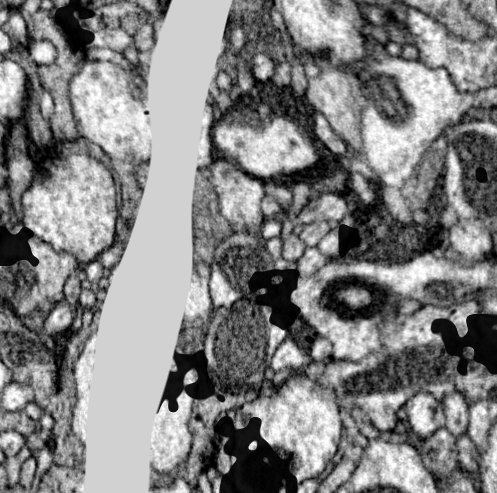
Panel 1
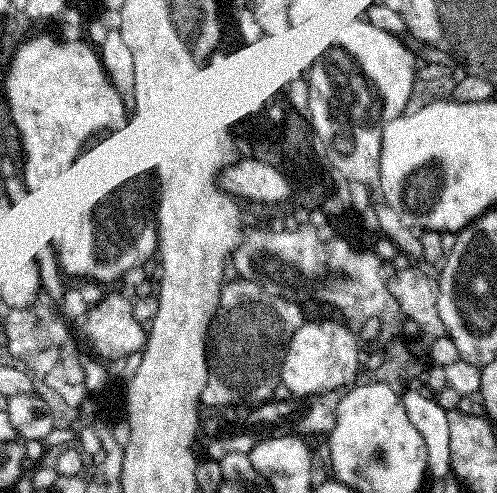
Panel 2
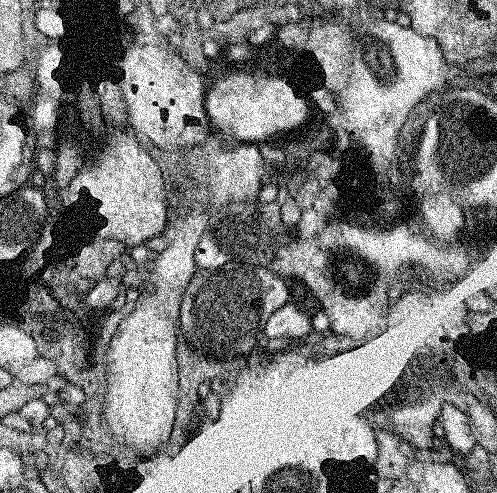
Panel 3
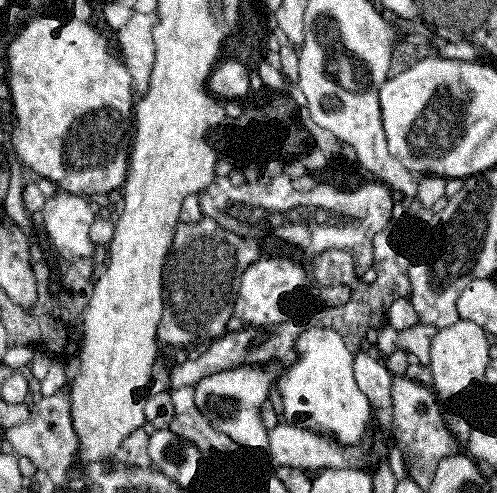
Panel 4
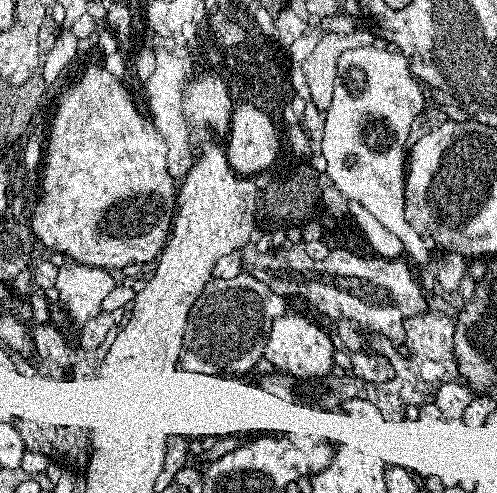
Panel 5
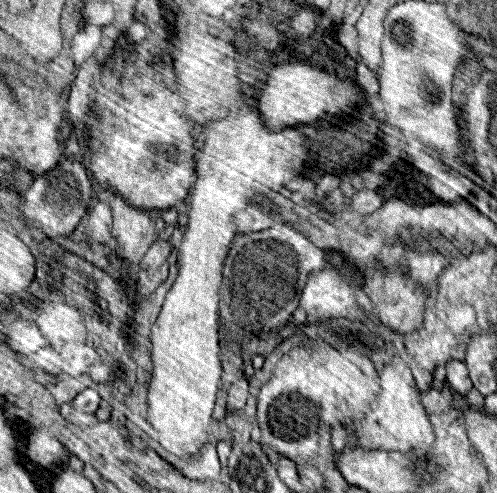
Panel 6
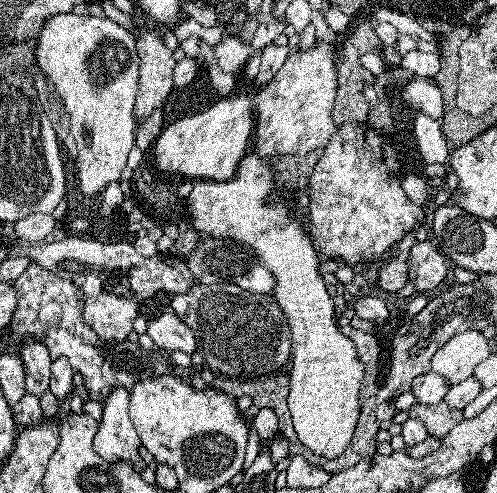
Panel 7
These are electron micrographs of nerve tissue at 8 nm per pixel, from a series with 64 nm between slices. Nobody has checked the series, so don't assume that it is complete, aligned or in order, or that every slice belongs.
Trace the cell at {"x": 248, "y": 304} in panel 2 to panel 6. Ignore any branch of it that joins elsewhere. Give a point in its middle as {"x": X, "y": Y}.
{"x": 262, "y": 279}

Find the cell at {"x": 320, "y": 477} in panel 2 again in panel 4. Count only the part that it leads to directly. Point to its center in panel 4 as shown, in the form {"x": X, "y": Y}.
{"x": 270, "y": 417}

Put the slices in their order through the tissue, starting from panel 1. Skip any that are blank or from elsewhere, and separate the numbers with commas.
1, 3, 7, 6, 5, 4, 2

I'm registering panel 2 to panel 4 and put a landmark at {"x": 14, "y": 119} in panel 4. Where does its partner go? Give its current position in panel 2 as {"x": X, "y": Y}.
{"x": 26, "y": 155}

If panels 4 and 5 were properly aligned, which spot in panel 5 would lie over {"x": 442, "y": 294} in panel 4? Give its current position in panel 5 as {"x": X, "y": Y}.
{"x": 488, "y": 377}

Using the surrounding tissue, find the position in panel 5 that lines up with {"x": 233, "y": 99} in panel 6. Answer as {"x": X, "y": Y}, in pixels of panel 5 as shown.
{"x": 204, "y": 146}

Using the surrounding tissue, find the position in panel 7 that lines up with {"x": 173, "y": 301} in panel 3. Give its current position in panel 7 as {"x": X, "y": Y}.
{"x": 301, "y": 330}

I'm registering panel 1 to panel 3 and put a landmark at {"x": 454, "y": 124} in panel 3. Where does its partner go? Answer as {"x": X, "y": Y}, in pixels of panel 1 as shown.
{"x": 475, "y": 158}

